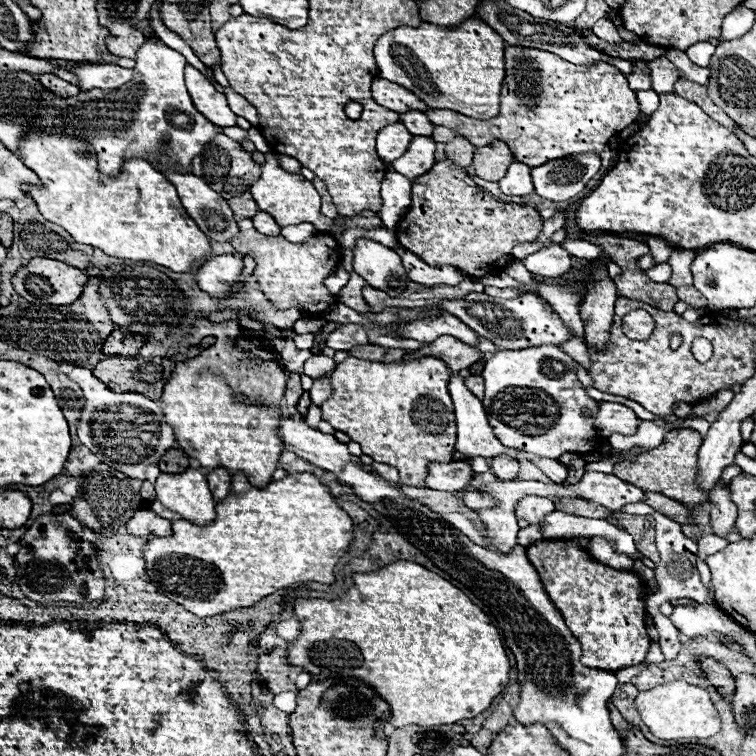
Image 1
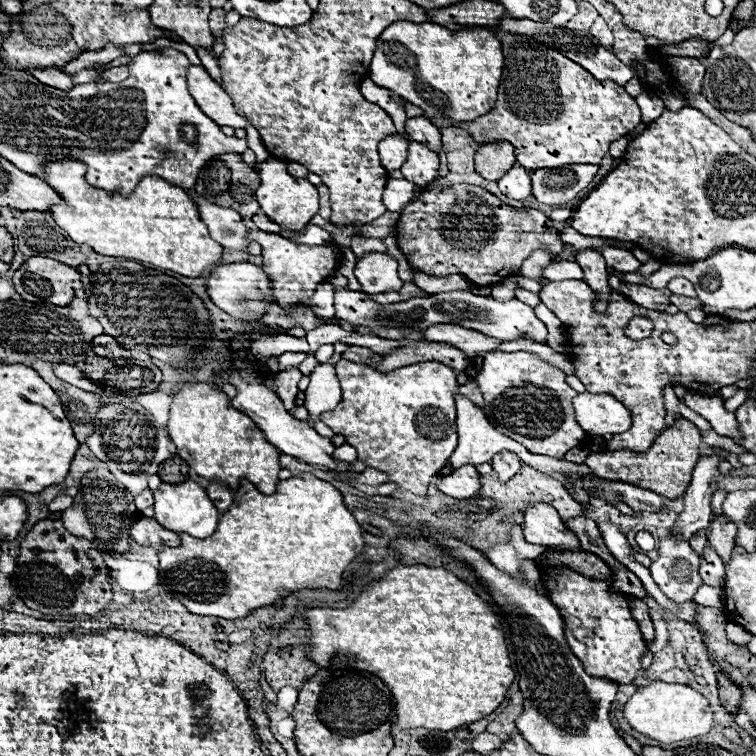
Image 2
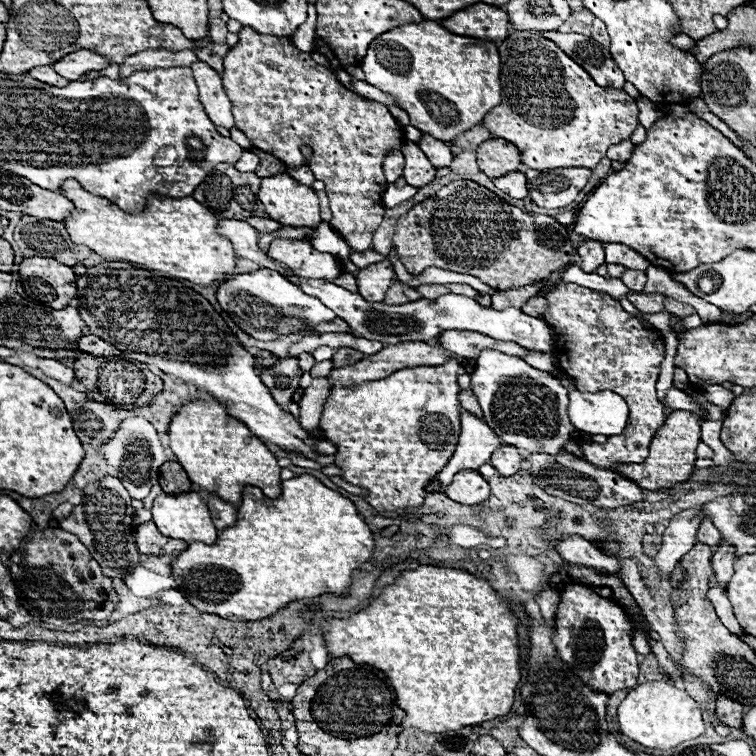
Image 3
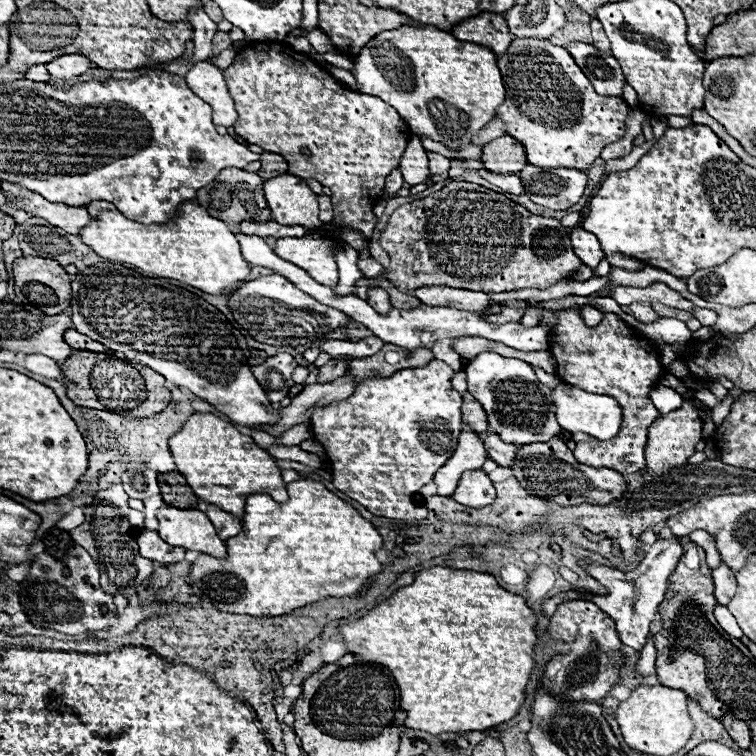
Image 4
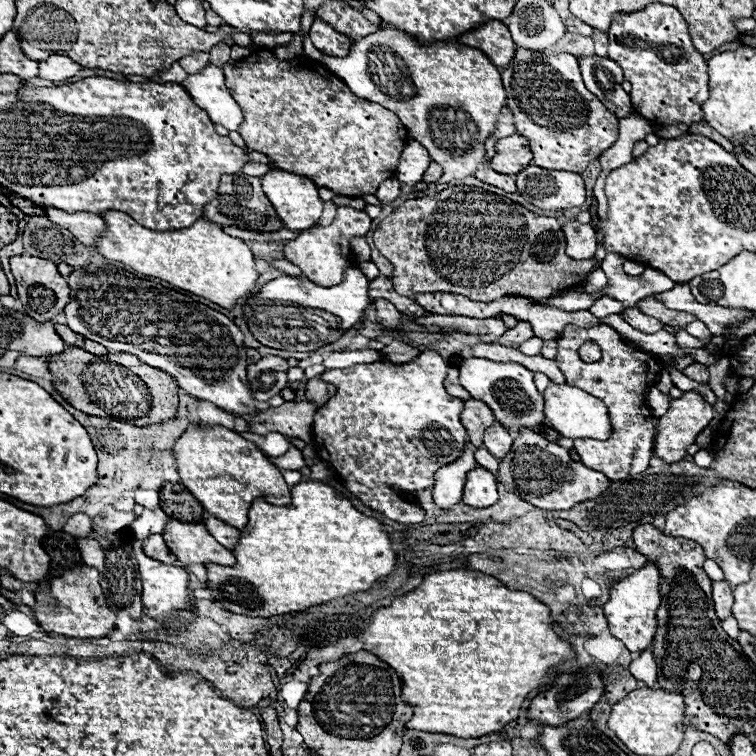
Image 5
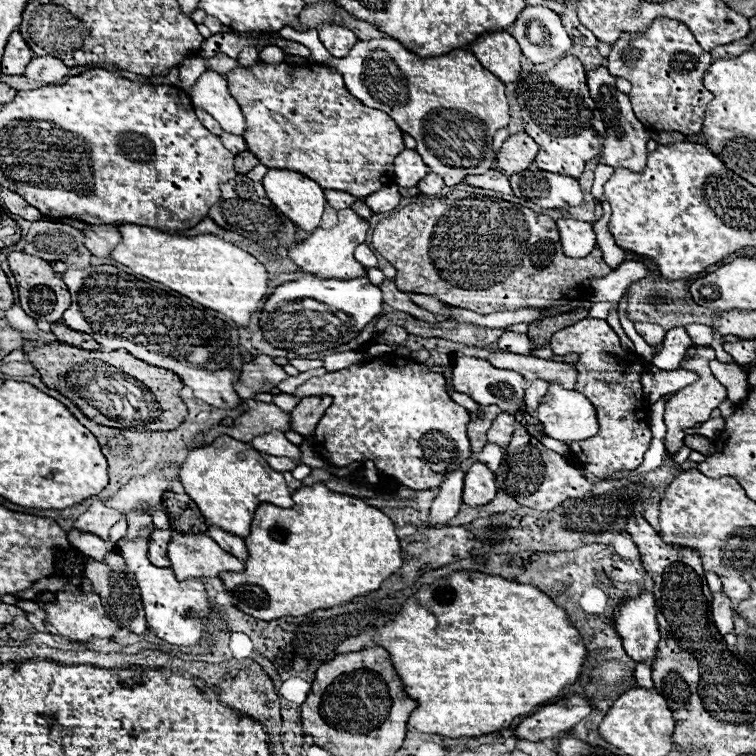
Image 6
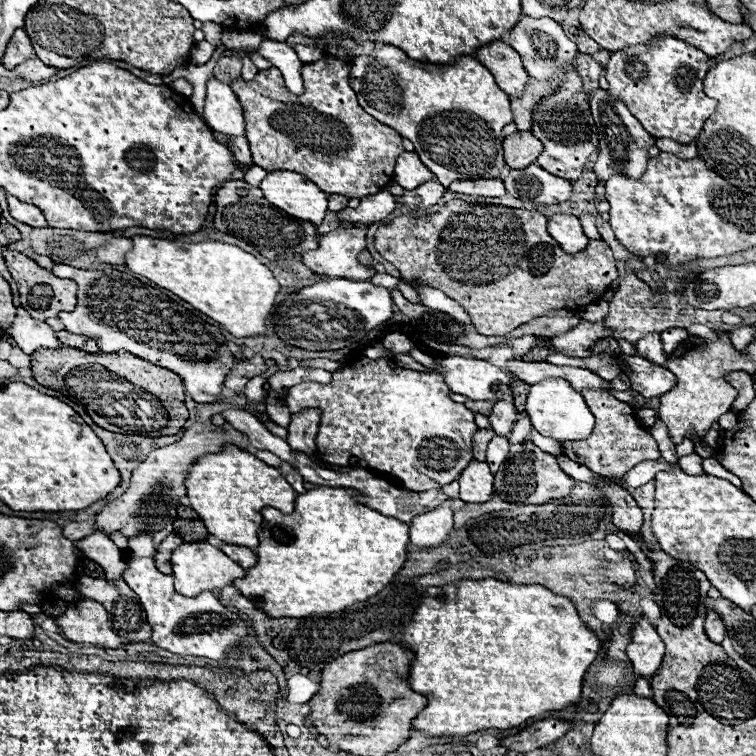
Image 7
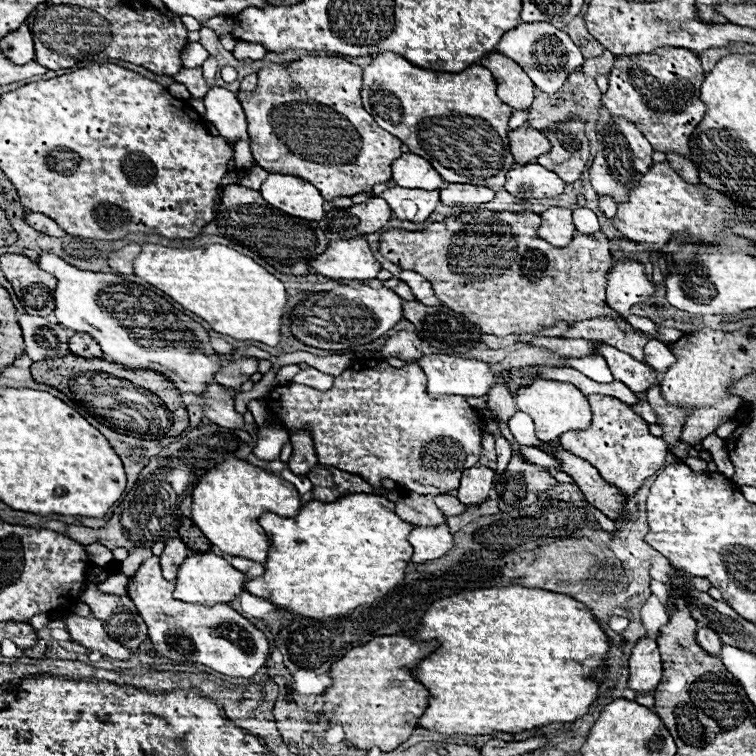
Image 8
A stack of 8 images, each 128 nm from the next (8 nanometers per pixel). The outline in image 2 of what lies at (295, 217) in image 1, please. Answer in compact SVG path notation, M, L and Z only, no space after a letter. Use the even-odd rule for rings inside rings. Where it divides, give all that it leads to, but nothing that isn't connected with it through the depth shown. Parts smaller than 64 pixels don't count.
M270 156L268 160L258 164L258 174L260 174L260 186L256 188L256 200L264 214L278 222L282 228L290 230L302 230L316 214L318 214L318 192L316 186L310 184L304 178L294 178L286 172L286 162L276 160Z

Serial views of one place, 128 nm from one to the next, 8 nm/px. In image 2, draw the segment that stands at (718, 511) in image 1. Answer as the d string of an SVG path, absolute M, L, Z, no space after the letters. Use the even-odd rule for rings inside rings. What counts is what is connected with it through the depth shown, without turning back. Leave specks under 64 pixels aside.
M724 514L712 516L710 528L708 528L708 542L712 544L712 548L722 560L730 560L734 540L736 540L736 524Z

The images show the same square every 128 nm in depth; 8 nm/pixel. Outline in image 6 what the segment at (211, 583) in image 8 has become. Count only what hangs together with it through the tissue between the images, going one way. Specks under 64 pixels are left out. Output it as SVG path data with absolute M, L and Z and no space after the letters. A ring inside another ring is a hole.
M172 530L168 558L178 580L218 576L220 572L244 572L242 560L218 548L206 534L182 534Z

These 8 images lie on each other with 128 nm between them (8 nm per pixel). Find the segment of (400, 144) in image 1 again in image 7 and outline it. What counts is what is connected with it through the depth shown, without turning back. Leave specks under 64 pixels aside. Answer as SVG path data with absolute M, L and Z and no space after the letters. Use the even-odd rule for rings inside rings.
M380 190L378 194L362 198L358 208L346 208L336 216L342 226L350 226L358 222L364 226L370 226L374 222L386 220L394 212L394 208L396 208L396 196L390 194L388 190Z

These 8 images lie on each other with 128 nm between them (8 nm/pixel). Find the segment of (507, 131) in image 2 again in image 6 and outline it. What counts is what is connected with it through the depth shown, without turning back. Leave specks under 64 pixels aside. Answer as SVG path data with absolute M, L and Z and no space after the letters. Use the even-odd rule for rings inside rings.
M564 56L544 74L522 68L520 80L516 82L516 92L524 132L540 146L536 154L538 168L578 178L584 172L584 164L602 154L606 134L602 114L588 94L586 72L580 60L576 56Z

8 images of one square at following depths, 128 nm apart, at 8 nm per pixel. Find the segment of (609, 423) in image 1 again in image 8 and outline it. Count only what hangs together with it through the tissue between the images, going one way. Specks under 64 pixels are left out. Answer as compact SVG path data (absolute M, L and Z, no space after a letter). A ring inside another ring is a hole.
M536 378L530 386L518 390L516 402L522 412L532 416L536 424L536 436L544 442L552 442L568 430L586 430L592 422L592 412L586 396L578 388L574 388L574 384L568 384L568 382Z

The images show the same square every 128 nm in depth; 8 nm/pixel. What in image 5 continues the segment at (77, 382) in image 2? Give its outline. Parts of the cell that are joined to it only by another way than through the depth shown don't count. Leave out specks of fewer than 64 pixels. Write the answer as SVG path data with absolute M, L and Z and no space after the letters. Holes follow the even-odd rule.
M20 356L16 360L16 366L18 370L26 372L26 374L32 374L32 376L42 376L46 380L52 380L52 374L48 370L48 362L44 358L34 358L34 356Z

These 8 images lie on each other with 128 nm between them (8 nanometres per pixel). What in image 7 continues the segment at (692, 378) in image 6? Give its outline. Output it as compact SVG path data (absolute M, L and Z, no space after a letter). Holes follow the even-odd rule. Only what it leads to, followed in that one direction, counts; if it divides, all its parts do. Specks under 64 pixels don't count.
M620 354L620 366L622 366L622 372L630 376L632 390L640 392L648 400L670 392L678 382L678 378L668 368L652 364L642 356Z

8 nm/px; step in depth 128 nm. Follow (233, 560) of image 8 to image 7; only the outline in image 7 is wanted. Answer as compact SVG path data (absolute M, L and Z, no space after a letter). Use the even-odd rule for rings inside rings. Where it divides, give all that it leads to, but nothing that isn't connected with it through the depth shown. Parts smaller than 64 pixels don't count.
M220 544L220 550L226 552L226 556L230 556L234 562L238 562L242 568L252 568L256 564L256 554L250 548L242 548L236 544Z

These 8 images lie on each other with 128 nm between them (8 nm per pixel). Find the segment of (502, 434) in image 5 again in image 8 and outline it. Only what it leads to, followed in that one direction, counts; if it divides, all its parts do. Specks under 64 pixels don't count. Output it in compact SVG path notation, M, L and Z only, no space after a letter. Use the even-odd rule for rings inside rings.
M494 384L488 392L488 408L492 412L492 418L498 422L508 422L514 412L518 410L514 396L510 394L510 390L504 384Z

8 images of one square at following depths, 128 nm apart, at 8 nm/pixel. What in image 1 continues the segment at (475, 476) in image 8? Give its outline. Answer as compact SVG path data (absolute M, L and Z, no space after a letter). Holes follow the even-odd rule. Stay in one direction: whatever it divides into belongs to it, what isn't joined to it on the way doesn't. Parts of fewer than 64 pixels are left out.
M440 462L428 464L428 476L424 486L442 492L460 492L468 486L472 478L472 468L468 462Z

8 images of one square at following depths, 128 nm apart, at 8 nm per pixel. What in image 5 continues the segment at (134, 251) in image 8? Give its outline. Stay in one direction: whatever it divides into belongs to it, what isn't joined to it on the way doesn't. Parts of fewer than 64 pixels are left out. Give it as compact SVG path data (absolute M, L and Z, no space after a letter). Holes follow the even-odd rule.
M42 206L48 220L52 220L54 224L70 230L82 244L86 246L94 246L94 236L104 232L104 220L98 214L90 214L90 212L64 212L58 208L48 208Z

